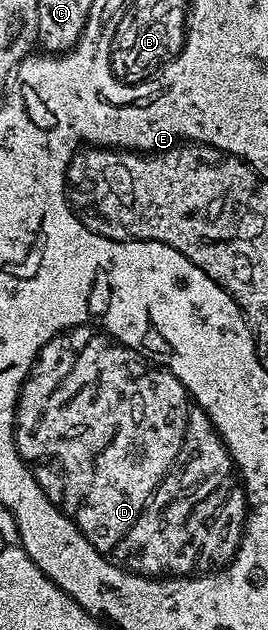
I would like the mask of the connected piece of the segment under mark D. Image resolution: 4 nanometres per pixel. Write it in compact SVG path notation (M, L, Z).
M95 325L74 326L71 330L64 331L63 334L54 335L47 344L41 346L40 355L37 356L36 362L33 364L32 370L24 382L24 386L20 389L20 398L16 402L16 450L22 456L22 460L32 467L32 474L38 480L38 484L42 488L44 495L46 495L67 518L72 519L72 523L84 533L86 540L90 540L90 544L94 544L97 552L115 562L116 565L123 566L125 570L131 570L134 574L142 574L150 578L159 578L161 576L196 576L201 572L212 572L217 568L227 566L236 554L236 549L240 547L240 537L244 535L244 520L246 517L244 487L240 481L240 475L236 465L232 462L230 452L224 447L224 441L218 436L216 429L212 427L212 421L206 416L203 408L186 392L184 385L180 383L169 370L164 369L163 366L157 366L156 363L148 361L147 358L143 358L138 352L134 352L130 347L117 342L115 338L111 338L109 334L104 333L103 329L97 328Z

